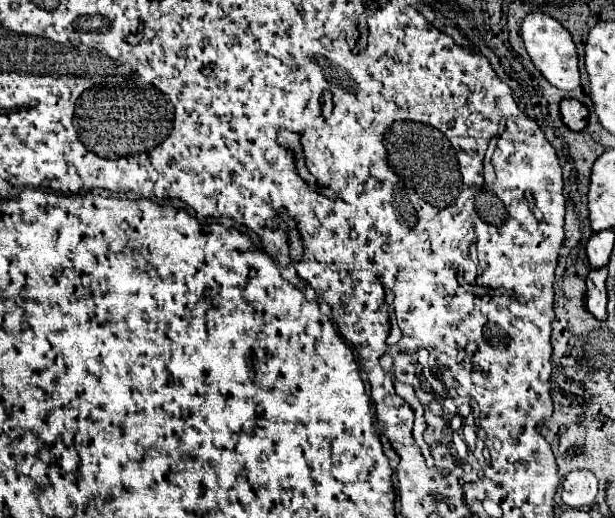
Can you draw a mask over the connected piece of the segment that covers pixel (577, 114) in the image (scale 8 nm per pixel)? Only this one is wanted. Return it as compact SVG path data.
M566 98L560 102L560 116L562 122L572 130L572 132L580 132L586 126L588 120L588 110L584 104L580 104L578 100Z

